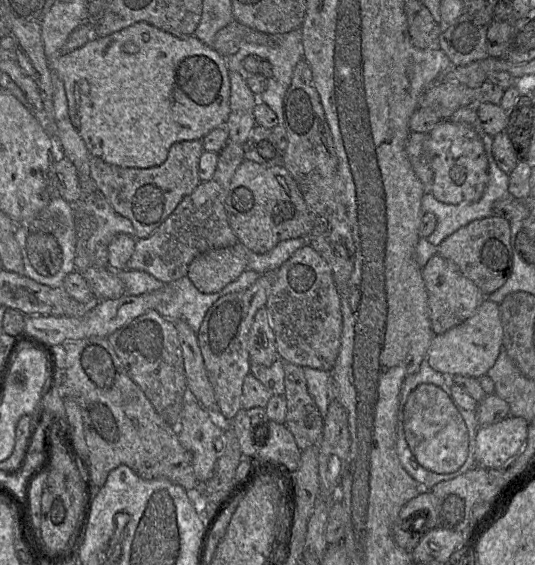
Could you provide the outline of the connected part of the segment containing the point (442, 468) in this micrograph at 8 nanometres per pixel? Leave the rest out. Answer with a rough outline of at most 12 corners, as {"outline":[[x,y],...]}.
{"outline":[[429,350],[402,384],[400,463],[423,489],[476,466],[476,411]]}

